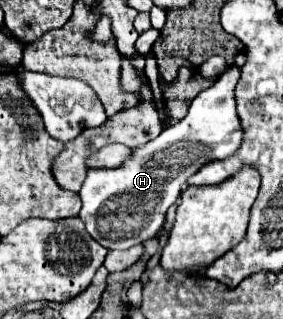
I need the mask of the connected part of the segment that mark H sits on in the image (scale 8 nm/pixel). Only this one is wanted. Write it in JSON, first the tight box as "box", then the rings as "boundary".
{"box":[80,66,242,250],"boundary":[[[230,66],[210,88],[202,90],[190,104],[190,112],[186,118],[174,122],[170,128],[164,128],[158,138],[152,142],[140,146],[134,150],[134,156],[126,160],[120,168],[90,168],[88,176],[82,184],[80,198],[82,198],[82,210],[80,210],[80,220],[86,224],[88,234],[104,248],[108,250],[126,250],[130,246],[136,246],[160,230],[164,224],[164,214],[172,206],[172,202],[178,198],[178,192],[184,188],[186,180],[196,174],[204,164],[230,158],[232,154],[238,152],[238,146],[242,146],[242,122],[236,114],[236,98],[234,98],[234,88],[240,76],[238,66]]]}

